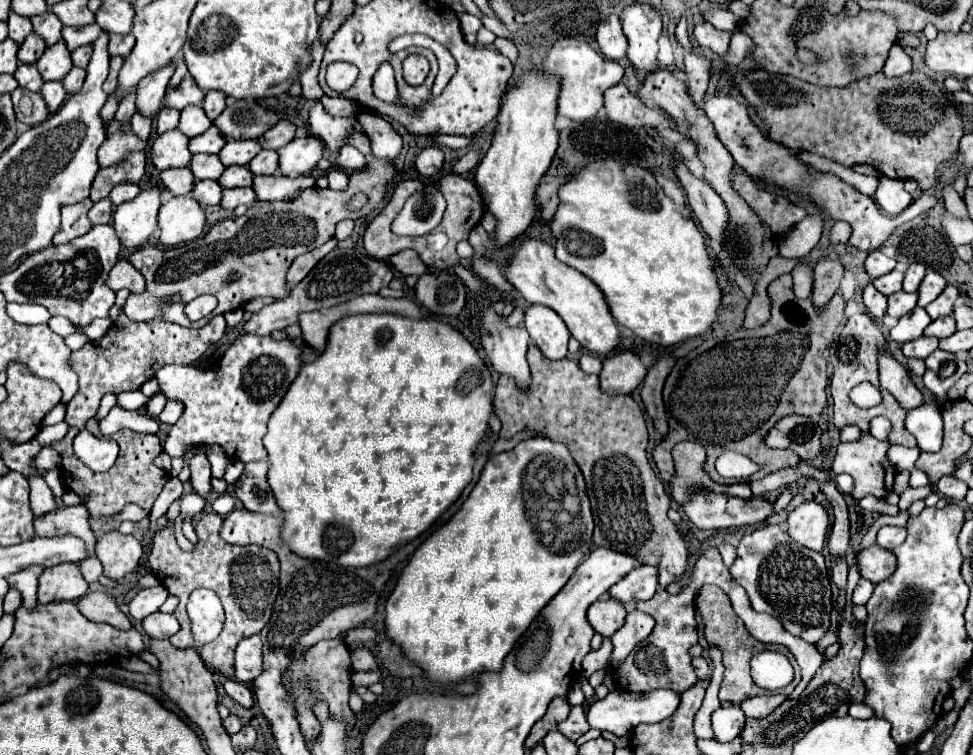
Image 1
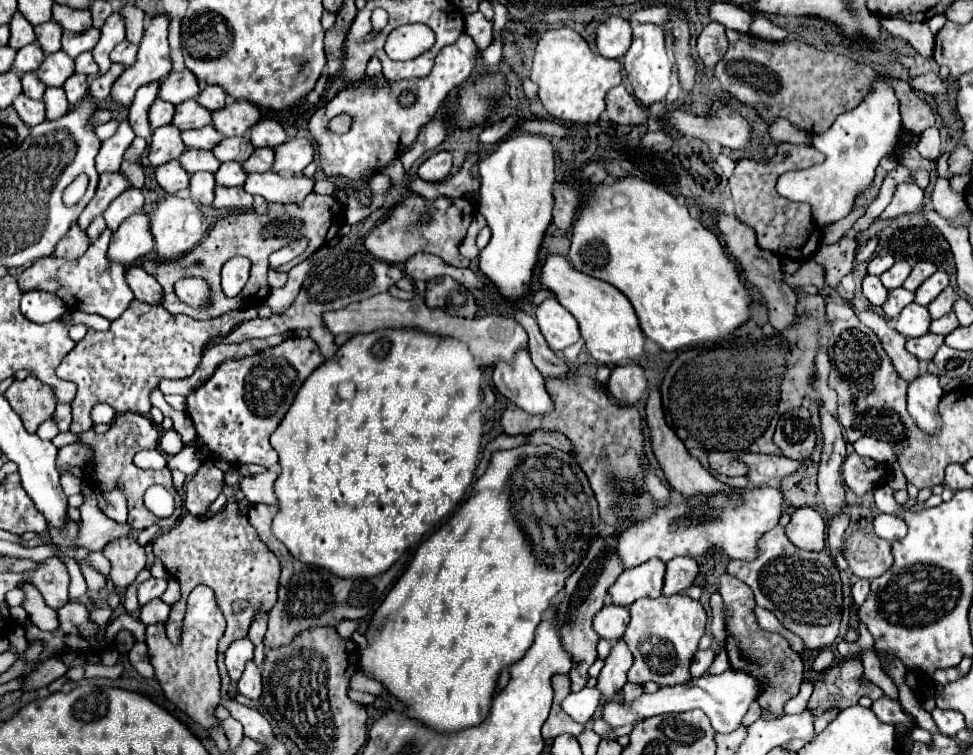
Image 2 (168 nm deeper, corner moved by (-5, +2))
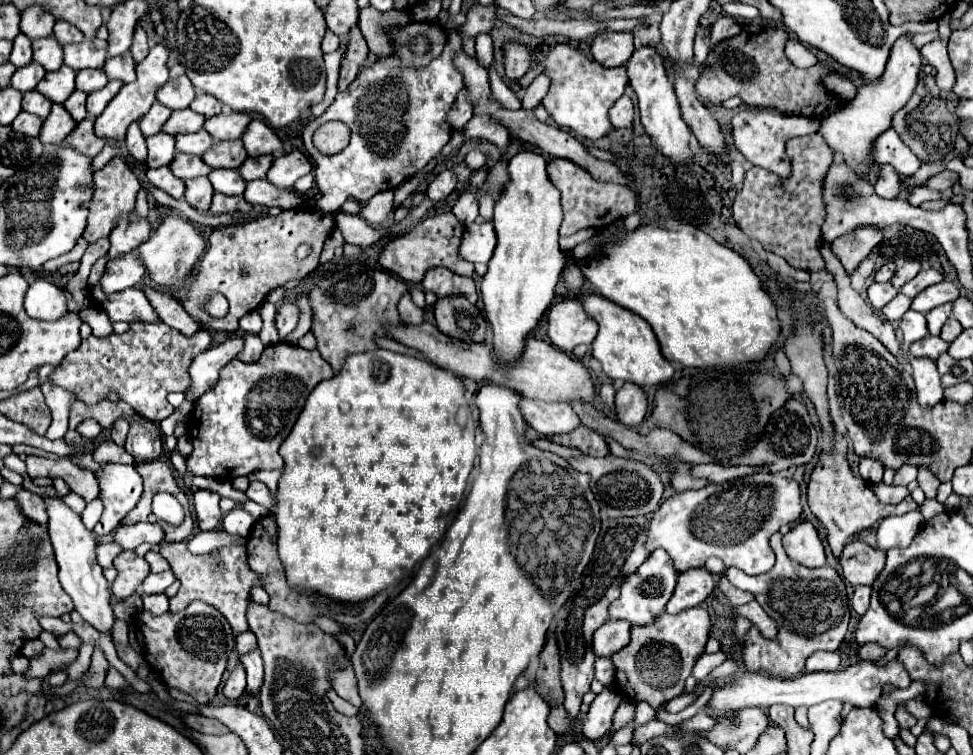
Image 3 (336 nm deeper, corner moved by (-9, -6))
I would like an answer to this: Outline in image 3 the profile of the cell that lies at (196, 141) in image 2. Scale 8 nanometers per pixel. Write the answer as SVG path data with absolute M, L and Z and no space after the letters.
M198 131L192 135L176 135L176 151L190 155L204 155L212 147L212 137L208 131Z

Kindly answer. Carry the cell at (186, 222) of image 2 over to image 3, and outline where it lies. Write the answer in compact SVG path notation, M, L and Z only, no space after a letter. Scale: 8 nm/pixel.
M170 215L166 217L160 227L156 229L154 235L150 235L150 239L146 243L142 243L138 247L138 255L144 263L144 267L148 269L150 279L160 287L160 289L172 289L172 287L180 287L184 277L190 273L190 269L194 267L194 263L198 261L198 257L202 255L206 247L204 237L194 229L192 223L184 221L182 217Z

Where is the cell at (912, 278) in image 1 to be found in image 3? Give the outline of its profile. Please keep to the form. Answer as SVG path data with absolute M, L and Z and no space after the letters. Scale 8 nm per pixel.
M926 269L926 271L920 271L916 275L916 279L912 279L910 283L906 283L906 287L902 287L902 293L908 295L908 297L916 297L920 291L924 291L926 287L930 285L936 285L938 281L942 281L942 273L936 271L936 269Z

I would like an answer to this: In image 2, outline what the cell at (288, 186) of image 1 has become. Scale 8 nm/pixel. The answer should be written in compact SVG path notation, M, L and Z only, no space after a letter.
M274 171L266 173L250 173L244 189L250 195L260 195L270 203L302 203L302 199L312 191L314 179L296 175L296 177L280 177Z

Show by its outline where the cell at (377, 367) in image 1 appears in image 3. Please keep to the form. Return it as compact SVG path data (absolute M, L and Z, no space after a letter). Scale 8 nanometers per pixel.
M386 349L378 351L366 351L350 355L344 363L344 367L328 381L318 383L314 391L310 393L310 399L306 401L306 407L302 409L302 415L298 417L298 423L294 423L294 431L284 439L280 447L280 455L286 463L284 473L278 483L278 553L286 567L286 577L292 587L320 591L322 595L328 595L336 601L364 601L374 597L376 593L384 591L388 585L400 581L406 573L412 571L412 567L424 559L430 551L430 547L442 537L444 533L444 517L454 513L456 507L462 501L466 479L474 467L476 459L476 443L472 433L472 417L468 413L468 419L462 421L458 417L460 403L464 399L464 381L456 375L438 369L422 359L406 357L400 353L392 353Z

